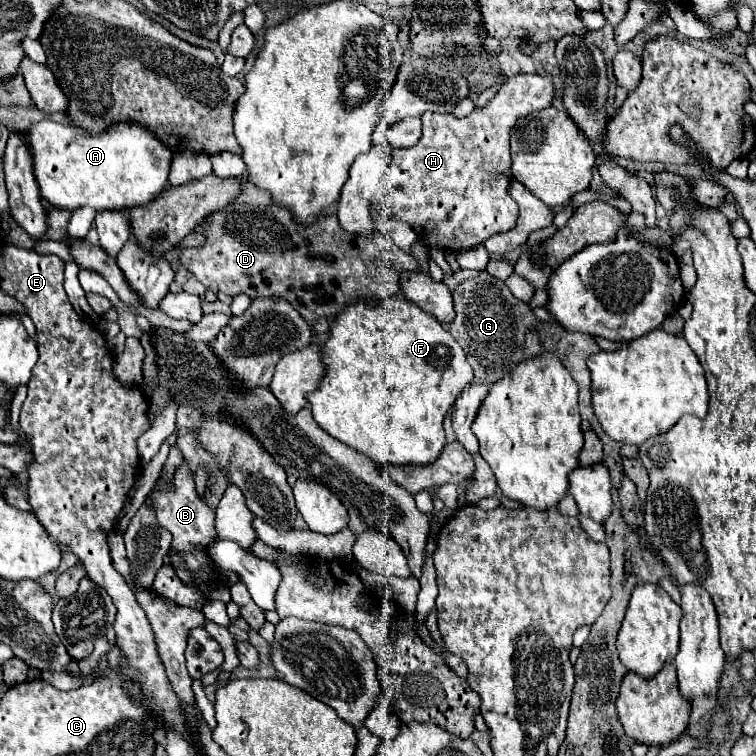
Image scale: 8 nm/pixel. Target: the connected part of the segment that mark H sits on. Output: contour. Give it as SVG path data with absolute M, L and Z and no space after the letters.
M516 74L484 108L476 108L466 118L454 118L452 114L424 114L422 116L422 138L412 148L394 148L394 158L386 172L386 186L372 200L374 206L384 206L398 220L408 222L416 232L418 240L430 248L448 252L462 252L484 244L494 234L508 232L516 224L518 206L508 194L512 180L510 172L510 146L508 130L524 114L544 110L552 104L556 88L550 78L538 74Z

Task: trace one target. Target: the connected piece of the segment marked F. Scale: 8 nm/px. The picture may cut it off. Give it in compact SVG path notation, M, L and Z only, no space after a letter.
M394 296L392 298L376 298L376 300L358 300L356 304L344 306L344 310L340 314L336 314L336 318L330 324L330 338L324 342L324 348L322 348L322 362L324 362L326 374L324 374L318 390L308 394L308 404L312 408L314 420L330 436L334 436L340 442L348 444L350 448L362 452L376 464L404 464L404 462L428 464L428 462L434 462L438 458L440 450L446 446L446 436L444 436L444 428L442 428L444 414L452 408L452 402L460 396L464 386L468 386L468 382L472 380L472 368L466 362L466 354L460 348L460 344L452 338L452 334L432 314L424 312L420 306L414 306L412 302L408 302L404 298L400 300Z

